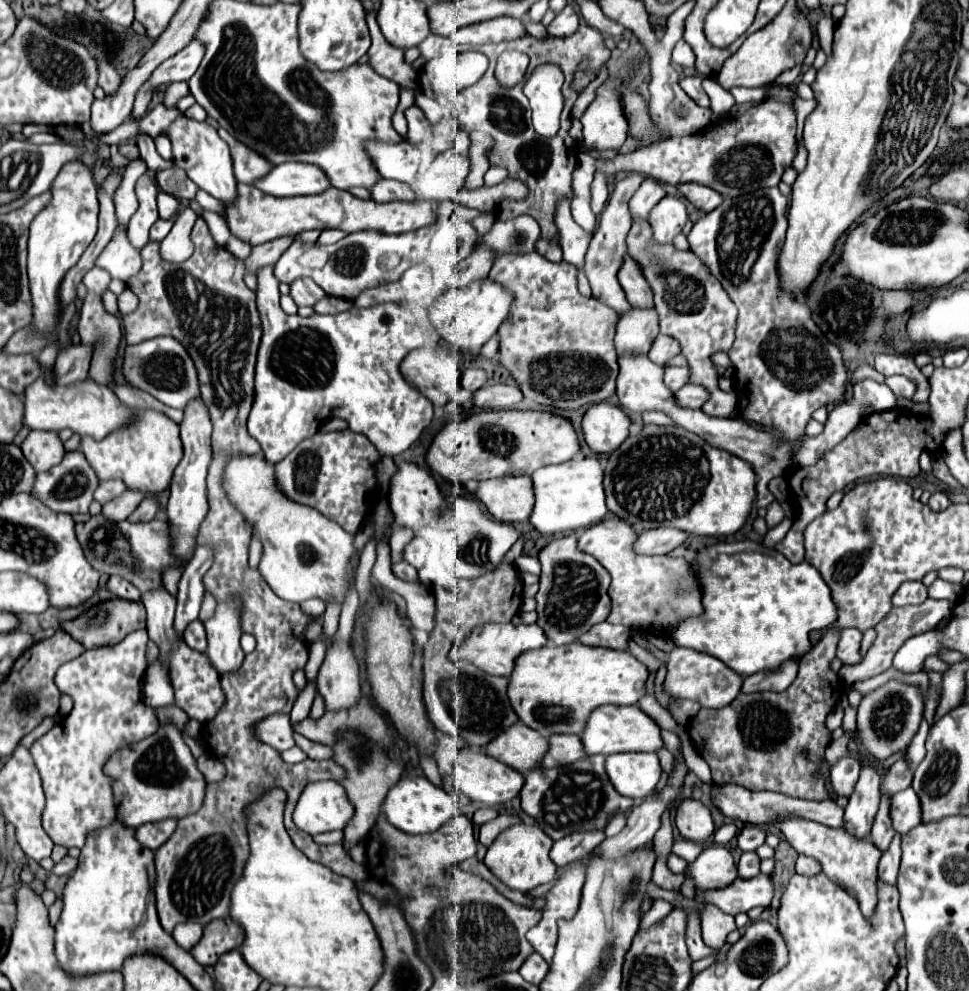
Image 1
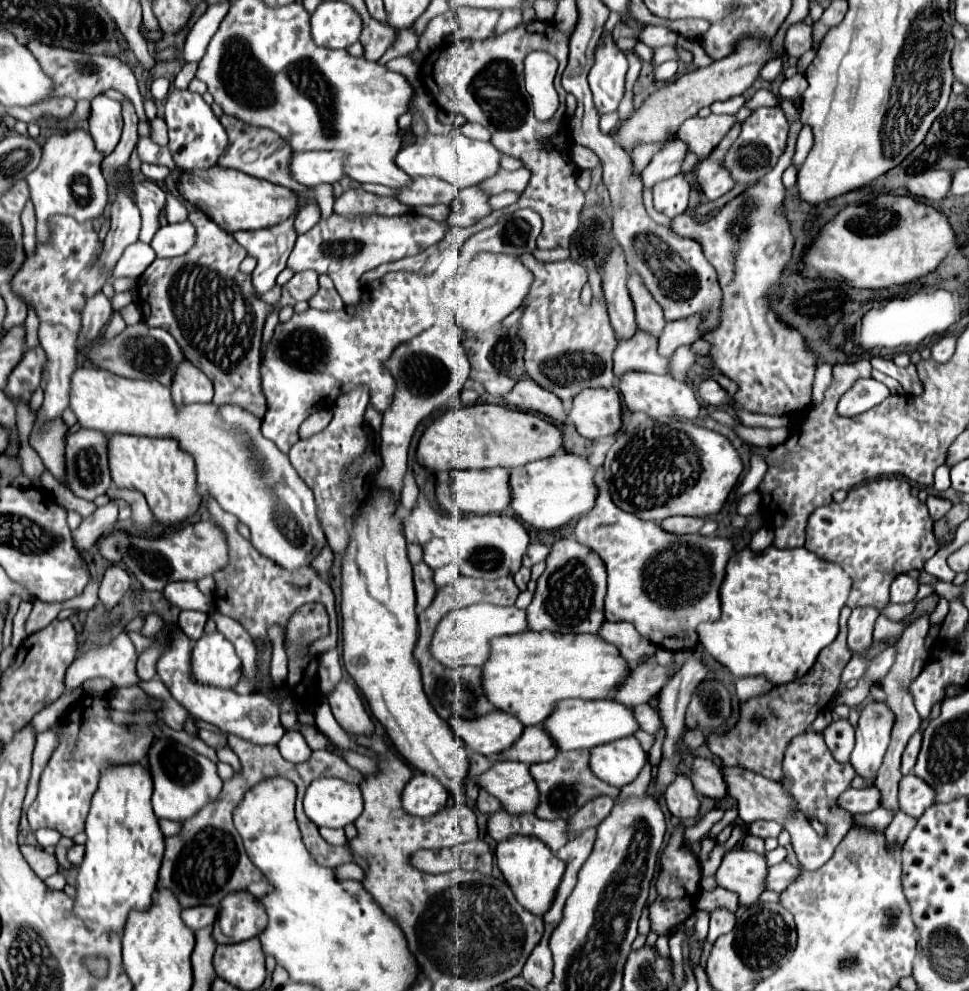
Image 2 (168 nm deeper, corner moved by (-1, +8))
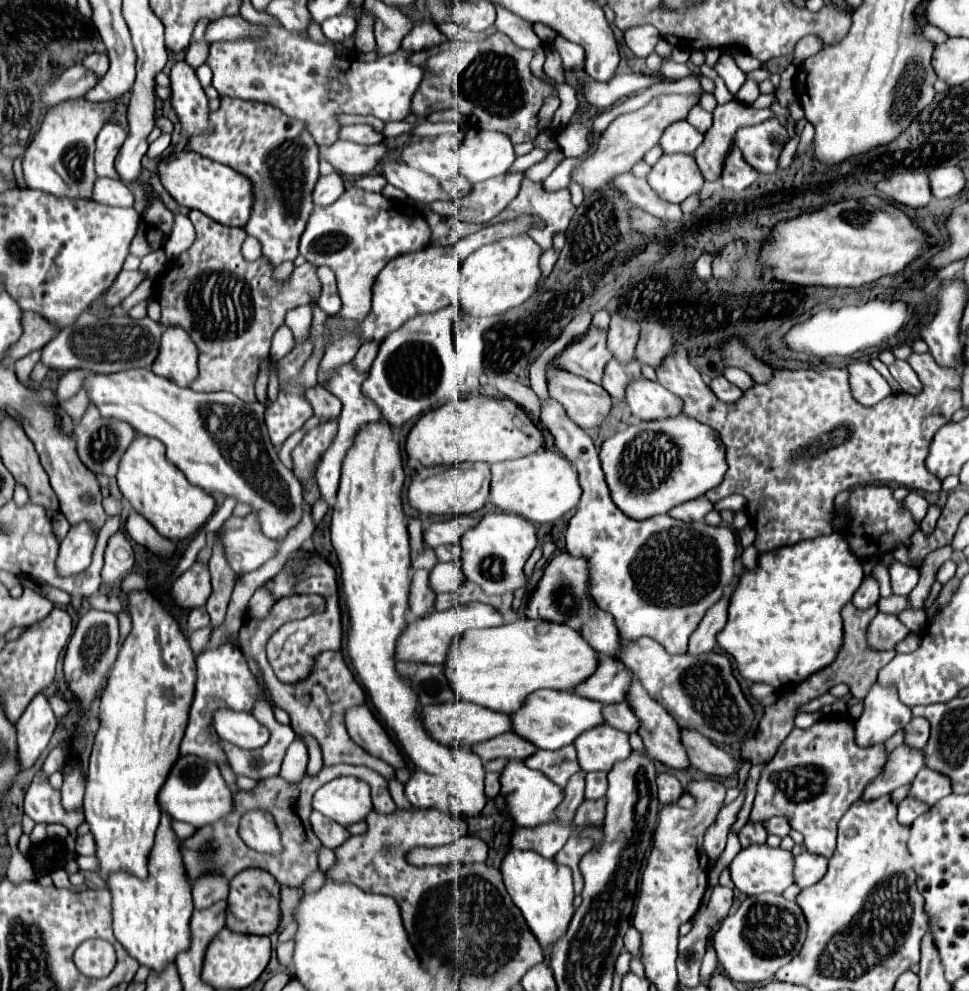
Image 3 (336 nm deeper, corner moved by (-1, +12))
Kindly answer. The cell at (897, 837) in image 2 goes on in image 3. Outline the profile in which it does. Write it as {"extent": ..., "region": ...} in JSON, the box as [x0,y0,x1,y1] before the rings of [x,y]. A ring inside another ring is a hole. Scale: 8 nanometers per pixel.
{"extent":[897,797,929,825],"region":[[[905,797],[901,803],[899,803],[899,815],[897,819],[903,823],[903,825],[911,825],[919,815],[923,815],[925,811],[929,811],[929,805],[925,801],[919,801],[915,797]]]}

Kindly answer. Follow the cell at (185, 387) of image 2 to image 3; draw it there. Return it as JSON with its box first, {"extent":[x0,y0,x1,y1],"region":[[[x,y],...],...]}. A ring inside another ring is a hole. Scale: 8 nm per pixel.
{"extent":[151,327,197,387],"region":[[[163,327],[159,355],[151,365],[151,371],[167,377],[179,387],[187,387],[197,377],[197,347],[189,333],[179,327]]]}

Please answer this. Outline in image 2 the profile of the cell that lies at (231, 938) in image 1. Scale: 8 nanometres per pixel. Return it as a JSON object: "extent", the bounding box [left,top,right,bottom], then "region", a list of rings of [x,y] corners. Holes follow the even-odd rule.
{"extent":[213,893,265,943],"region":[[[229,893],[221,901],[219,915],[215,919],[213,939],[215,943],[239,943],[253,939],[265,929],[265,911],[251,893]]]}

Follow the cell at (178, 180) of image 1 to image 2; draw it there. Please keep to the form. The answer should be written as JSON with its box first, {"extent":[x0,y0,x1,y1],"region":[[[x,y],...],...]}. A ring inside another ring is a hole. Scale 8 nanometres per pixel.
{"extent":[141,163,171,181],"region":[[[143,163],[143,165],[141,165],[141,171],[143,171],[145,177],[151,179],[151,181],[165,181],[165,179],[169,177],[169,173],[171,173],[169,167],[151,165],[151,163]]]}

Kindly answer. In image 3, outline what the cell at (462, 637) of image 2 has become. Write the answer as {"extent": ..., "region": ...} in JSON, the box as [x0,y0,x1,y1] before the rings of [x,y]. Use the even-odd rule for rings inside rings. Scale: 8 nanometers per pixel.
{"extent":[395,603,503,665],"region":[[[469,603],[469,605],[459,605],[457,609],[435,611],[429,617],[421,617],[405,625],[405,629],[397,639],[395,661],[415,661],[415,663],[431,663],[431,665],[443,663],[445,653],[449,651],[449,641],[453,641],[453,637],[459,637],[467,629],[497,627],[501,623],[503,623],[501,615],[495,609],[491,609],[491,605],[485,603]]]}

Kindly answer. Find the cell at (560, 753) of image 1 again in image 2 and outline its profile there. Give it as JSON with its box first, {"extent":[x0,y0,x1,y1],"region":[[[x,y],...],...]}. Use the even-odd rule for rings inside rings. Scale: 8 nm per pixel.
{"extent":[499,725,559,765],"region":[[[539,725],[539,727],[527,727],[517,745],[509,747],[505,753],[499,755],[499,759],[509,761],[521,761],[525,765],[551,761],[559,753],[559,747],[555,745],[553,737]]]}

